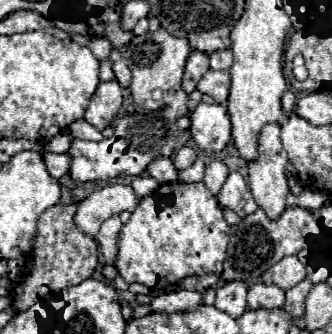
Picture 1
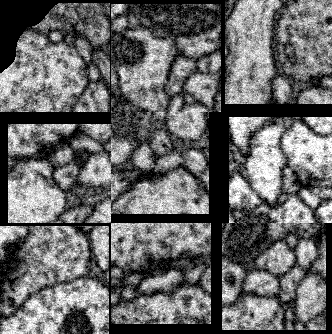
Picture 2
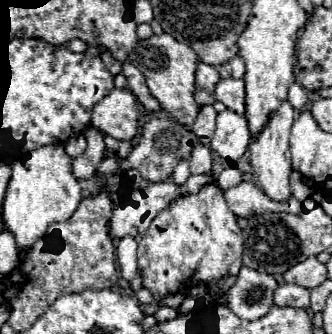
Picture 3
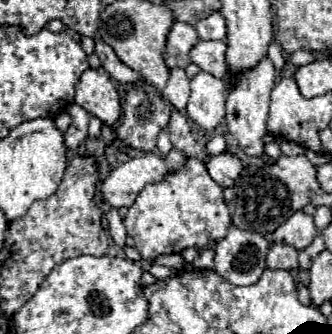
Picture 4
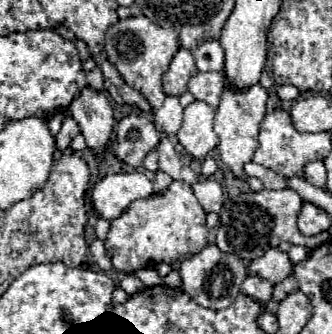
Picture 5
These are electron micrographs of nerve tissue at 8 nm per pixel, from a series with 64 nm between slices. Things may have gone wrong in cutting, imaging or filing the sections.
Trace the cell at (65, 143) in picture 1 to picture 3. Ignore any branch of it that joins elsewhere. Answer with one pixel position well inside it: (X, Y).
(75, 146)

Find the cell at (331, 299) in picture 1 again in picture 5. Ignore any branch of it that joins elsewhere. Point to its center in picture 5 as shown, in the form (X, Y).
(294, 311)

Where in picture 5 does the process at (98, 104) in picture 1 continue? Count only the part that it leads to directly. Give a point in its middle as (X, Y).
(94, 117)

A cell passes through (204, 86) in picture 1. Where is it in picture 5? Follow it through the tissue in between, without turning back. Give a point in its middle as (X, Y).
(207, 87)

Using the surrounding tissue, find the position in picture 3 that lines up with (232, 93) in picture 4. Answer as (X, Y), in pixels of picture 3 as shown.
(254, 129)

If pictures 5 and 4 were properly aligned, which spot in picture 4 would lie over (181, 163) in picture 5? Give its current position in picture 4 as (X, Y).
(193, 142)

